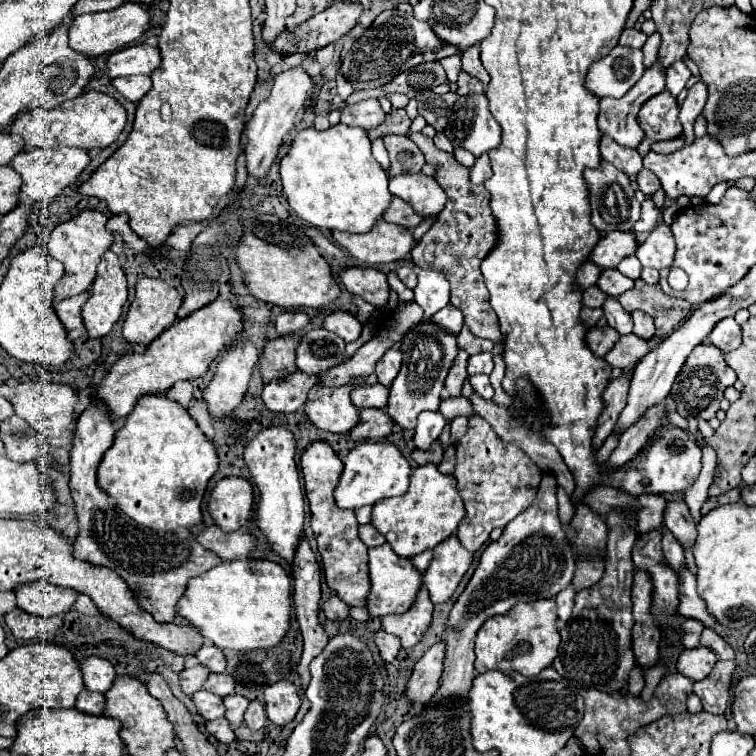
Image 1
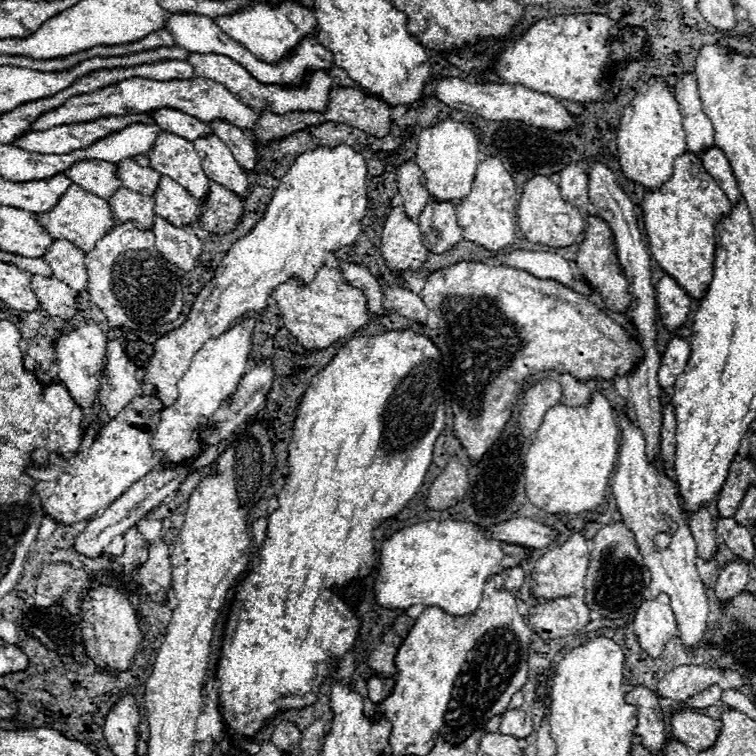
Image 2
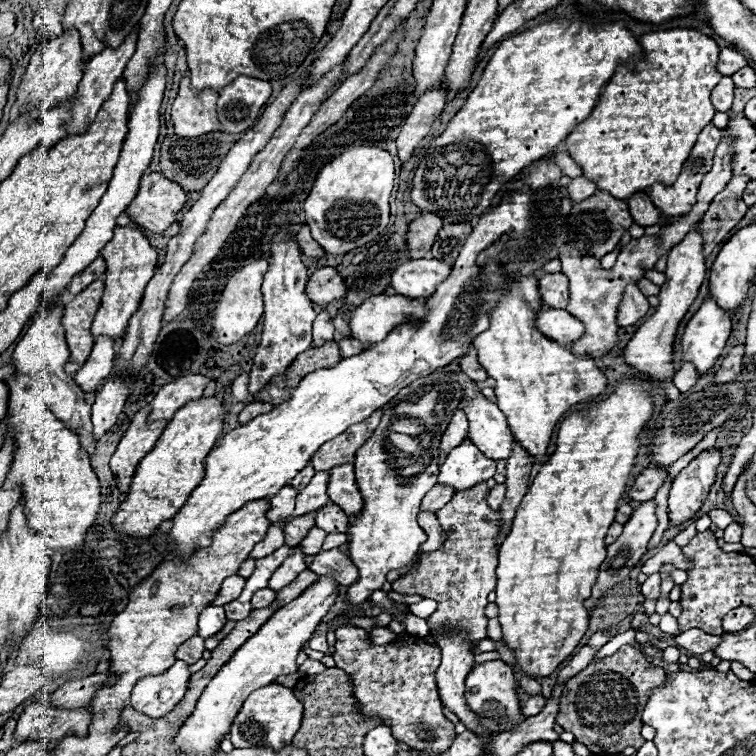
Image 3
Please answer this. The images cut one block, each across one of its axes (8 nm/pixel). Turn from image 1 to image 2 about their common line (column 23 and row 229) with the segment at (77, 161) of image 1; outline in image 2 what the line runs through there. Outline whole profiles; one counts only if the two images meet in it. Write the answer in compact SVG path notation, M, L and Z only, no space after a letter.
M156 216L152 232L156 236L156 248L170 264L178 266L184 272L196 268L202 250L202 240L194 234L192 226L174 228L170 222Z

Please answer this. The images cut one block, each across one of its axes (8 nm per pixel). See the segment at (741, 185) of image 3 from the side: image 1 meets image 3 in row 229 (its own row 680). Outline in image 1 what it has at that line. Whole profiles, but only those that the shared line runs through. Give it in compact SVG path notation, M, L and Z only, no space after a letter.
M720 660L704 680L694 684L694 694L700 696L706 712L710 714L726 712L732 698L734 668L736 668L734 660Z

